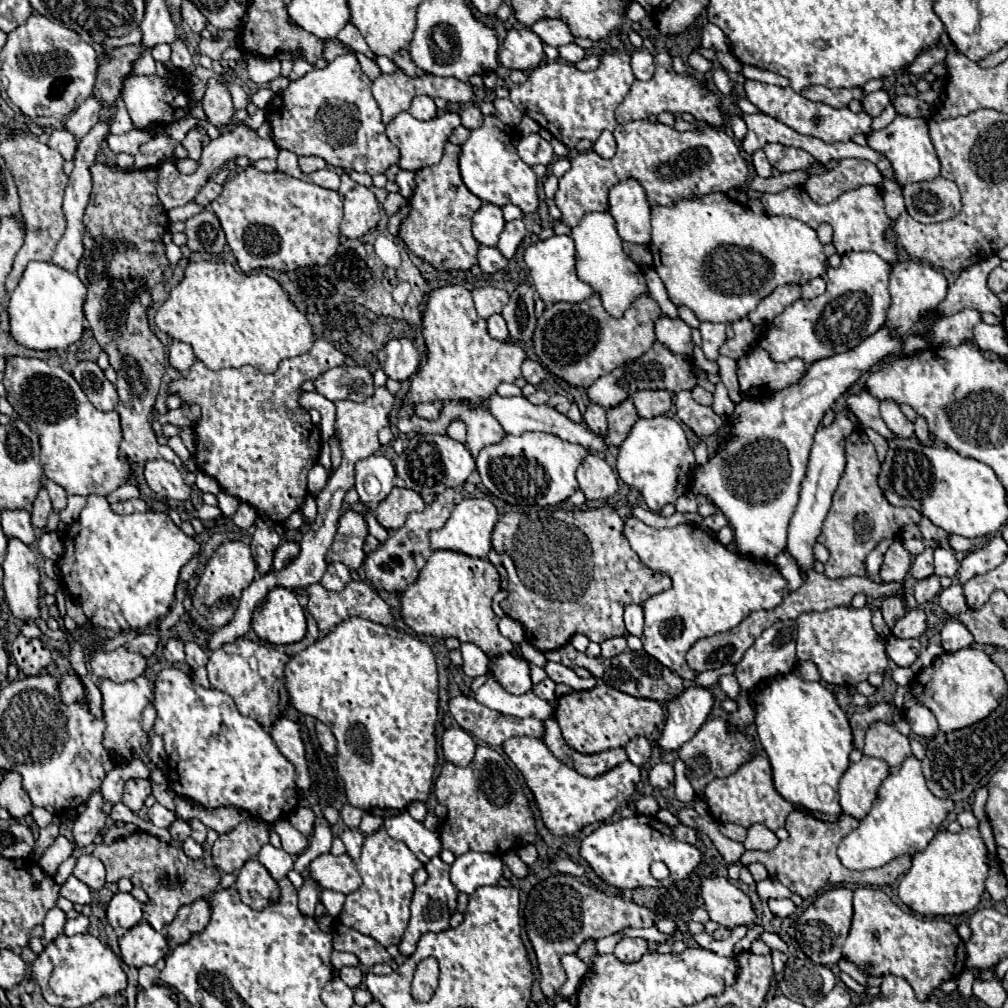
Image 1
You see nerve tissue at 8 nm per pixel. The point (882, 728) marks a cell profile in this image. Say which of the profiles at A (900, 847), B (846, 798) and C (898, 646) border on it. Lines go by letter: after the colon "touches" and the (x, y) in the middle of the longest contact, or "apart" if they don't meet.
A: touches (900, 763)
B: touches (881, 759)
C: apart

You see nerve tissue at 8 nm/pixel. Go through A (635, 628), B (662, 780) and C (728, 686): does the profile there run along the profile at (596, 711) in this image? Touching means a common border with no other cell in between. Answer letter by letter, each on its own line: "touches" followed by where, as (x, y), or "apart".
A: apart
B: apart
C: apart

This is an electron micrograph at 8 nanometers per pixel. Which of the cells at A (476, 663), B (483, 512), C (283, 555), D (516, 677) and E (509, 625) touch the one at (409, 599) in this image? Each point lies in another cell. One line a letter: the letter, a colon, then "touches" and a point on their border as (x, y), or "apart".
A: touches (479, 647)
B: touches (461, 554)
C: apart
D: touches (501, 653)
E: touches (503, 634)

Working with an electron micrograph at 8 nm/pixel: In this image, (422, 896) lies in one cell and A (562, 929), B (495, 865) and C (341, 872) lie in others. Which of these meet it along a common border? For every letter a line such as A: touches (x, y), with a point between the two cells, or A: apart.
A: apart
B: touches (451, 880)
C: apart

